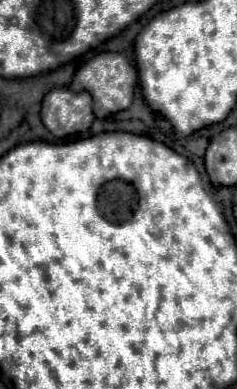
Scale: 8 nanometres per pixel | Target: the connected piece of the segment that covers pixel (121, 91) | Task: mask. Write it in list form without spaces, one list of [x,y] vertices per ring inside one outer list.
[[[102,52],[94,58],[90,58],[80,70],[76,72],[70,90],[72,92],[90,92],[94,98],[94,116],[96,118],[106,118],[110,114],[116,114],[120,110],[126,110],[132,104],[134,98],[134,86],[138,82],[138,72],[136,68],[118,52]]]

